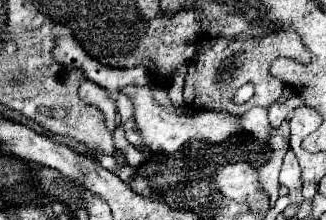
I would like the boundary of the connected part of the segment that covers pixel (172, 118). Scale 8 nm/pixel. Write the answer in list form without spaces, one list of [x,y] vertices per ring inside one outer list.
[[[125,86],[119,92],[127,94],[135,108],[135,124],[141,130],[141,144],[135,146],[141,150],[143,146],[151,148],[153,152],[167,152],[169,156],[179,150],[179,146],[187,140],[201,140],[207,144],[221,144],[223,140],[231,138],[233,134],[241,132],[239,116],[233,114],[219,114],[219,112],[195,112],[193,116],[179,116],[175,106],[167,98],[167,90],[161,86]]]

